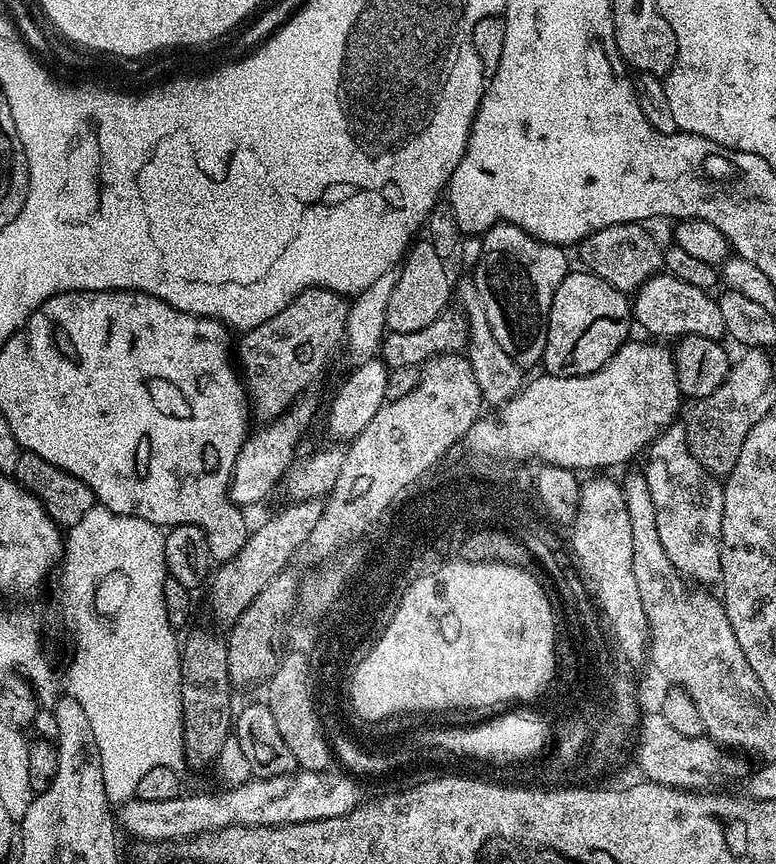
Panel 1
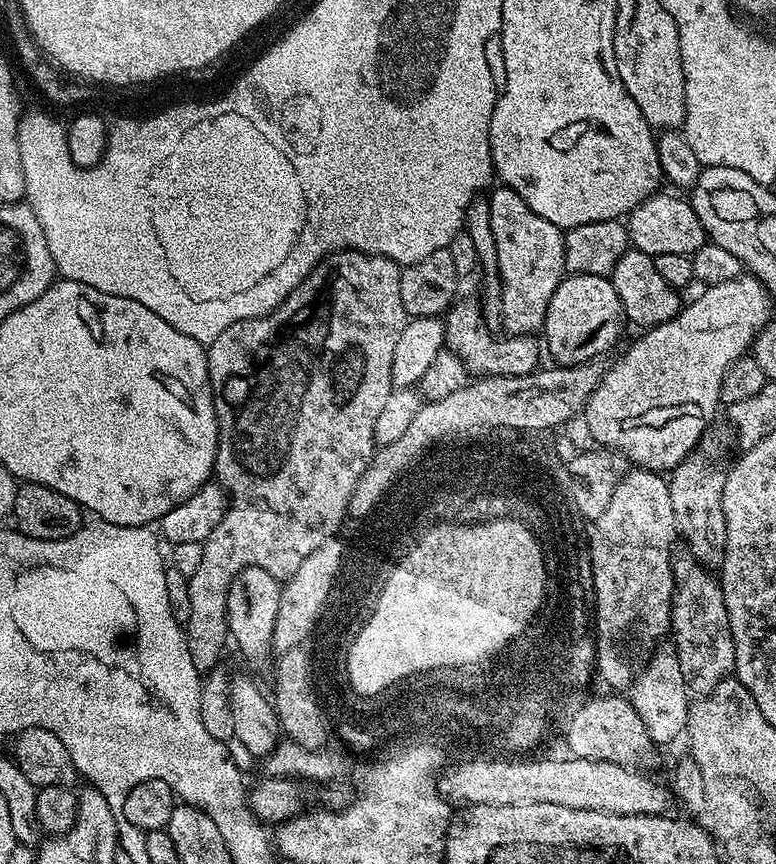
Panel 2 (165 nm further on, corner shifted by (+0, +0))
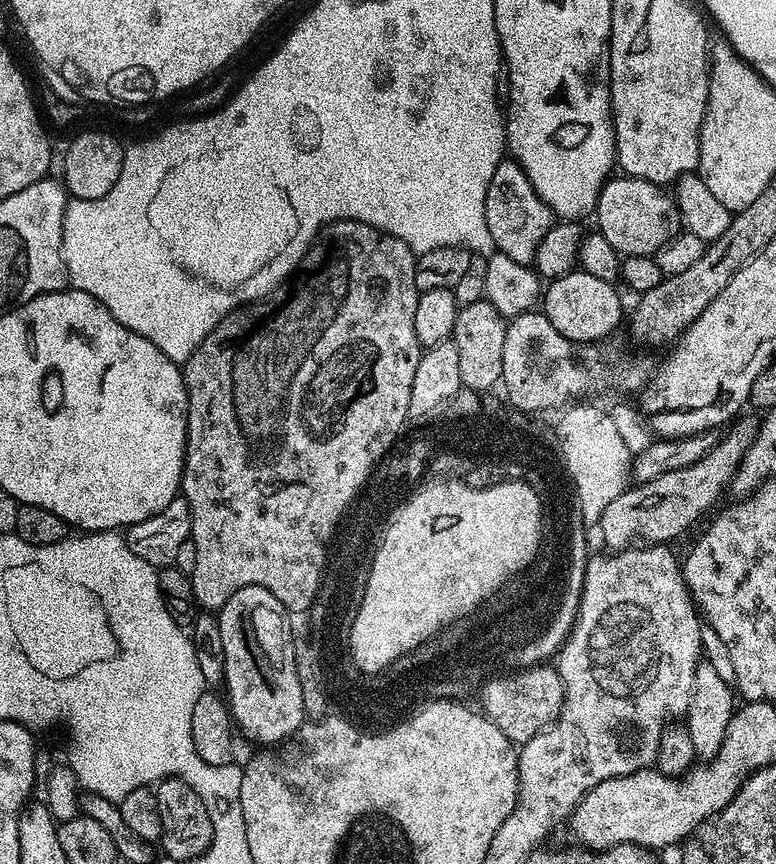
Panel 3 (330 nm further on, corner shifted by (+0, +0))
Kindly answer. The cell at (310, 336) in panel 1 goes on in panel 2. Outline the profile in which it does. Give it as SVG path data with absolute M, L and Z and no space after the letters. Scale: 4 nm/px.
M345 250L342 252L332 252L325 260L321 260L320 264L312 271L307 278L303 280L296 289L285 298L281 304L264 316L258 318L250 318L242 322L234 322L234 326L226 326L226 330L222 330L222 334L218 334L218 338L214 338L214 342L207 345L208 353L208 373L210 374L210 386L212 387L212 397L214 398L214 410L216 411L216 421L218 422L218 450L216 451L216 467L214 469L215 483L219 484L225 492L228 493L228 509L222 518L222 522L218 522L218 526L214 526L214 530L204 540L202 550L202 563L198 566L198 570L194 570L194 574L188 577L188 585L190 586L190 622L186 626L186 635L188 638L188 649L190 650L190 658L194 658L194 666L202 674L208 674L213 671L212 668L220 660L220 655L224 652L224 636L226 640L226 617L228 615L228 595L230 594L230 582L234 582L234 578L242 570L247 568L261 568L266 570L266 574L277 578L289 578L295 573L296 568L300 567L303 560L314 553L317 549L319 540L324 540L324 532L329 532L330 524L334 519L335 512L341 508L343 500L348 500L348 476L357 476L358 470L364 468L361 464L363 450L368 443L369 437L372 434L372 419L375 412L380 412L380 404L382 398L388 396L388 379L392 377L392 367L394 366L394 346L398 342L398 338L402 334L402 330L408 325L410 319L408 311L402 306L402 286L400 285L401 265L395 264L390 258L382 258L381 256L371 256L365 252L354 252Z

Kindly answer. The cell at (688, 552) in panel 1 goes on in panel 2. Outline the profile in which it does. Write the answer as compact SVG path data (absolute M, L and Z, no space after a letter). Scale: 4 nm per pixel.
M691 554L677 555L672 561L672 573L676 579L676 592L672 595L672 626L671 639L678 654L678 662L682 666L684 681L688 683L689 693L697 697L711 695L718 686L718 682L729 679L730 673L736 666L734 642L730 634L730 618L726 614L724 591L720 589L717 577L712 576L707 567L696 560Z

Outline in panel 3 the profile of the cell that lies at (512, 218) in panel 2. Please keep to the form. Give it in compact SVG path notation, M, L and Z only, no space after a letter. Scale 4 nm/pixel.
M511 158L501 160L486 190L486 226L490 226L490 238L494 238L496 243L495 251L506 254L514 262L531 265L536 258L538 242L546 238L553 223L554 213L542 198L538 198L522 166Z

